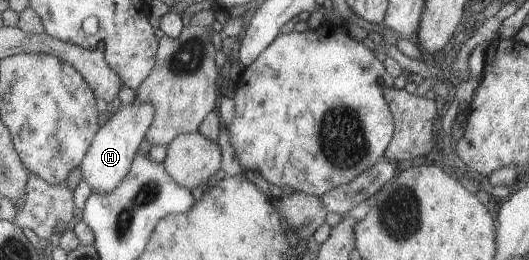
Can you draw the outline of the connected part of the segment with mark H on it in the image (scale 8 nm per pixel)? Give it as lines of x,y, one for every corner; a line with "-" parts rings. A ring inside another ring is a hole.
135,99
131,105
120,105
116,112
110,113
109,119
100,127
90,149
77,167
81,181
88,184
91,193
108,194
123,182
138,152
138,145
146,137
154,114
154,108
149,104
138,104

